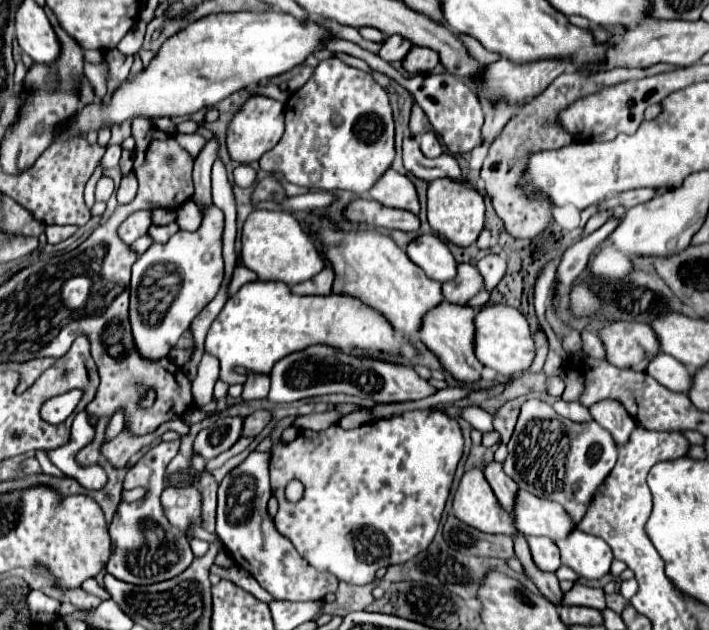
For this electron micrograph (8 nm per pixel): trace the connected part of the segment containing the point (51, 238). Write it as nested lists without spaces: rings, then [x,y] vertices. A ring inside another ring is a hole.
[[[53,225],[53,227],[45,227],[47,243],[57,245],[57,243],[65,241],[67,237],[71,237],[75,231],[77,231],[77,227],[73,227],[73,225],[69,225],[69,227],[55,227],[55,225]]]

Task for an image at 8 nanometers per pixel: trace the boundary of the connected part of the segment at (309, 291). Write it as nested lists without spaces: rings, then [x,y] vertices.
[[[325,267],[311,281],[303,281],[303,283],[293,285],[291,291],[297,295],[329,295],[331,285],[333,285],[333,271],[329,267]]]

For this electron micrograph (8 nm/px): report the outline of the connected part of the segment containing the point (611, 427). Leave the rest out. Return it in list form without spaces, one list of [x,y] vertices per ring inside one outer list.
[[[603,401],[599,405],[593,405],[589,411],[593,419],[613,435],[617,445],[625,445],[629,441],[629,435],[635,429],[635,421],[623,409],[623,405],[617,401]]]

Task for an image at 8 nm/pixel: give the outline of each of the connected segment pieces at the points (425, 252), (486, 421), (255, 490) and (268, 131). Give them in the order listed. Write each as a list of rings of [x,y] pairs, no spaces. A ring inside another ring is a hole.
[[[421,233],[407,245],[407,255],[417,265],[421,265],[427,277],[435,281],[449,281],[451,277],[455,277],[457,263],[439,236]]]
[[[471,406],[465,409],[461,417],[470,422],[475,429],[481,433],[486,433],[493,430],[493,417],[481,407]]]
[[[253,451],[239,467],[235,467],[219,485],[215,531],[223,539],[231,557],[245,567],[257,583],[275,599],[285,601],[317,601],[337,591],[337,577],[309,565],[293,547],[293,543],[275,529],[267,513],[271,497],[269,485],[269,453]],[[249,505],[249,507],[245,507]]]
[[[257,95],[245,101],[233,119],[227,125],[227,151],[229,157],[237,163],[253,163],[259,161],[263,153],[273,149],[283,135],[283,103],[271,101],[269,97]]]

